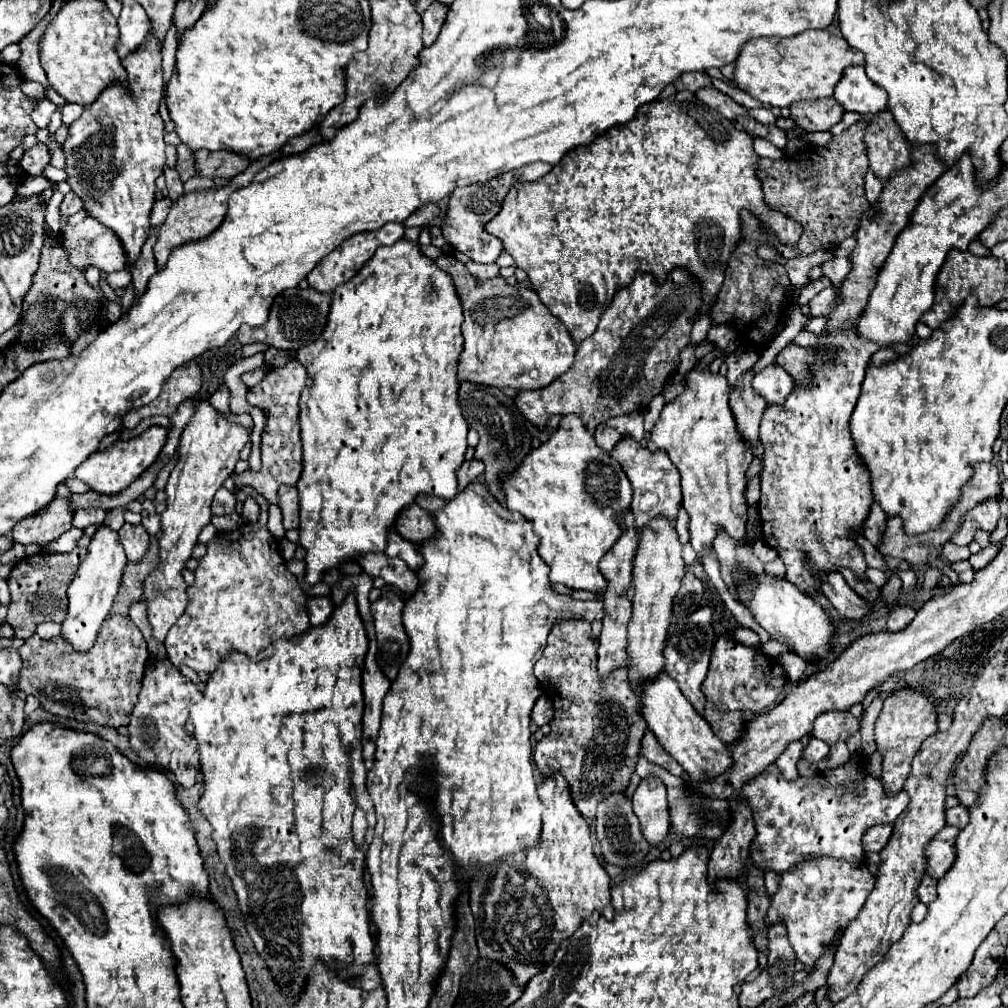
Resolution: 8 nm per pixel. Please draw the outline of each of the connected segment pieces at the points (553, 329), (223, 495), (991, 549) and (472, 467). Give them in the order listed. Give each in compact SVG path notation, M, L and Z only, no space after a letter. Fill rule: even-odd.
M439 256L435 264L453 278L455 290L461 298L465 322L461 326L465 344L459 356L459 380L477 384L537 390L549 386L573 364L575 342L567 328L547 310L531 286L509 286L501 276L491 280L473 278L465 266L453 266L457 262L449 256Z
M221 488L213 500L213 514L229 514L235 510L235 496L227 488Z
M991 544L991 546L983 548L979 554L973 554L973 556L969 558L969 562L973 564L975 570L981 570L981 568L985 568L985 566L995 558L997 552L999 552L999 544Z
M479 460L463 462L463 466L457 470L457 478L459 478L459 492L463 492L463 490L465 490L471 482L475 482L481 474L483 474L483 462L479 462Z

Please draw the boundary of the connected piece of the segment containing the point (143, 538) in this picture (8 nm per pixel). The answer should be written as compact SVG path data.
M123 524L123 528L119 530L119 538L121 544L125 546L125 554L129 558L129 562L141 562L149 550L151 544L151 536L145 532L145 528L141 524Z

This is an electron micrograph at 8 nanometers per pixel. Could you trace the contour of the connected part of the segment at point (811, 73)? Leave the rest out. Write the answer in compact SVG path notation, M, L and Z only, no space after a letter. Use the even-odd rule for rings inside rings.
M807 30L791 38L757 38L747 42L741 48L741 54L735 62L735 84L751 94L755 100L763 102L765 106L777 106L777 108L787 108L793 102L799 100L815 100L815 98L825 98L833 96L837 82L843 76L843 70L849 66L863 66L865 64L865 54L859 50L853 50L843 38L829 34L827 30Z

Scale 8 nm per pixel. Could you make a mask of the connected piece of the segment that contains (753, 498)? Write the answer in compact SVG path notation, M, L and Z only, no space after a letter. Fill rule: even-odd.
M756 476L749 480L745 493L748 506L756 506L760 500L760 479Z

